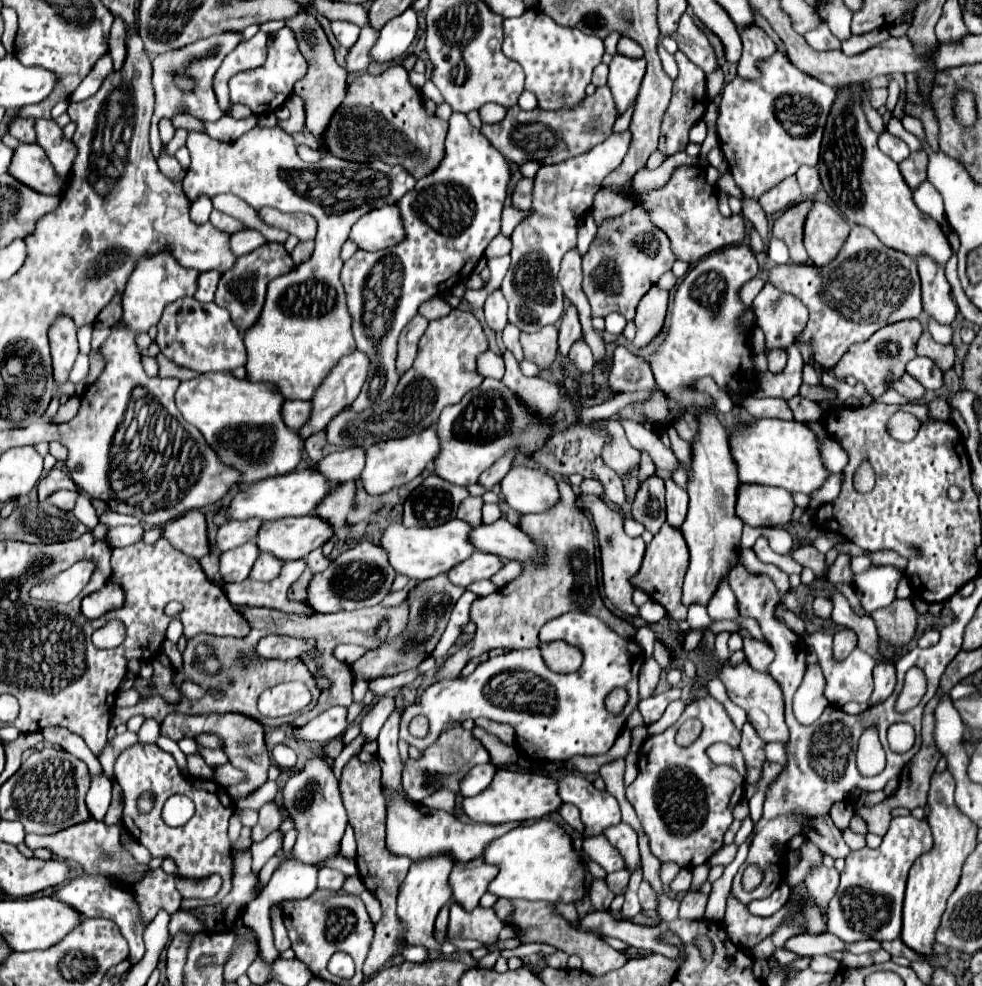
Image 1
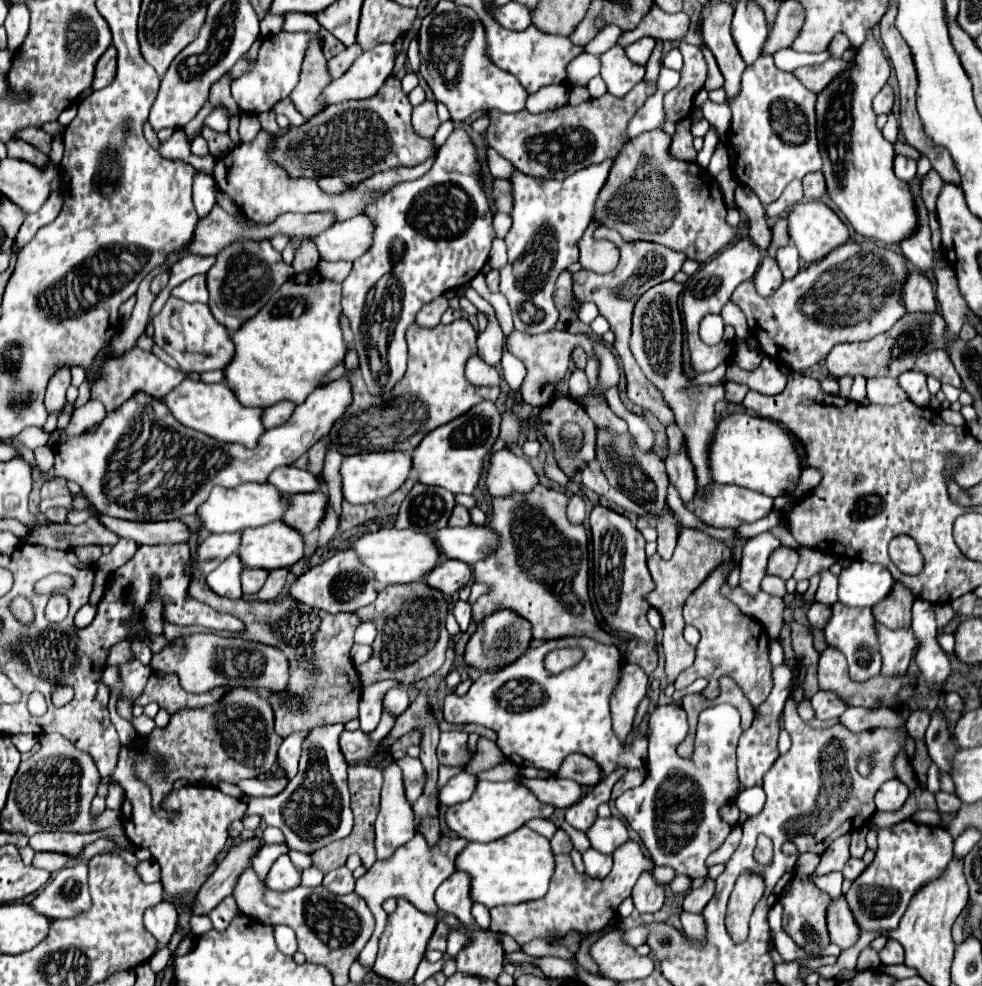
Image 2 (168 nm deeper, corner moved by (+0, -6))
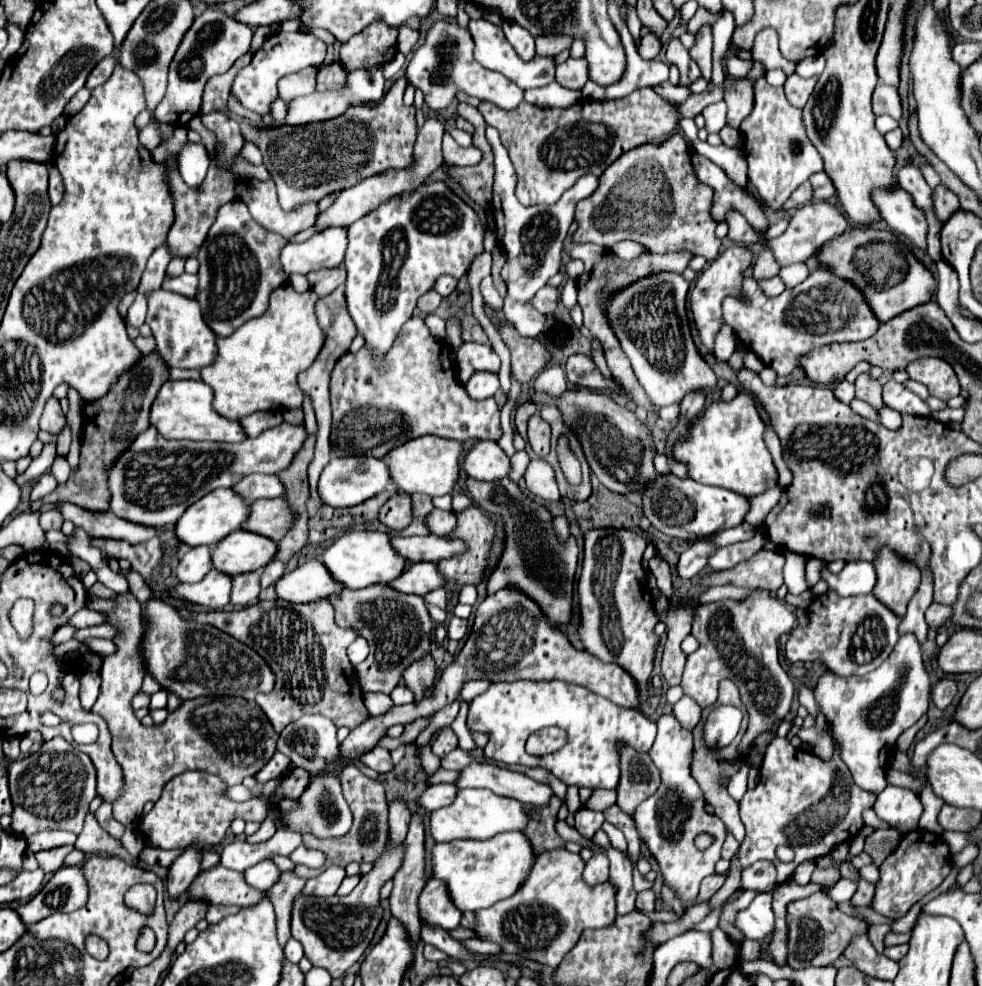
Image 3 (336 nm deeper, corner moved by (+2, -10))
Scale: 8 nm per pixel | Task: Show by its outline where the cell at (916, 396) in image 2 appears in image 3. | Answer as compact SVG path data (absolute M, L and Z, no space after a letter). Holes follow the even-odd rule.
M888 380L884 386L884 404L896 412L908 412L912 416L930 416L932 410L928 404L916 396L912 390L908 390L904 384L896 380Z

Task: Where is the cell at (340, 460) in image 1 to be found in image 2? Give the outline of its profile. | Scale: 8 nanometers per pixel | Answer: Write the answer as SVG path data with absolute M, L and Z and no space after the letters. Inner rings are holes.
M282 466L276 468L270 476L268 482L278 488L282 494L300 494L300 492L314 492L320 488L320 482L316 476L312 476L306 470L294 468L294 466Z

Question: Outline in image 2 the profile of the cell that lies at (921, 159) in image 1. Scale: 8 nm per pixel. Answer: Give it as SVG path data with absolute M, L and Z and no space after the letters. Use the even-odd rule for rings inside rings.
M932 170L924 180L922 180L922 200L926 204L926 208L930 212L936 212L936 200L940 196L940 190L942 190L942 178L938 176L936 170Z

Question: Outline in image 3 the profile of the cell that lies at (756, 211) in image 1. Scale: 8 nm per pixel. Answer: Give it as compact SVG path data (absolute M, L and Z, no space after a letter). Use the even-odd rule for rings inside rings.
M778 276L766 278L766 280L758 280L758 284L760 284L760 288L762 288L762 292L766 296L778 296L778 294L784 292L784 282Z

